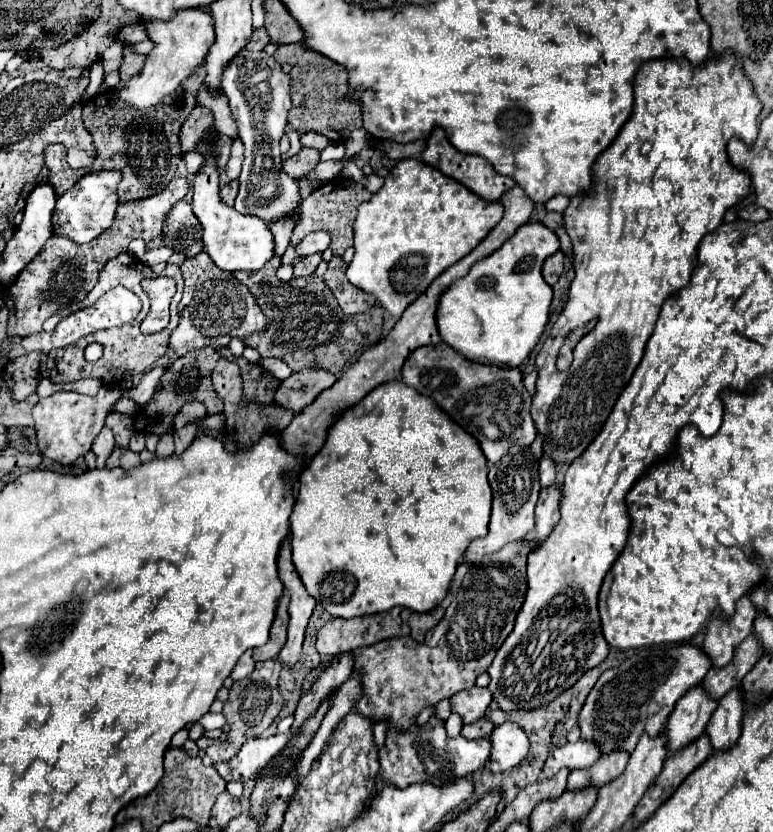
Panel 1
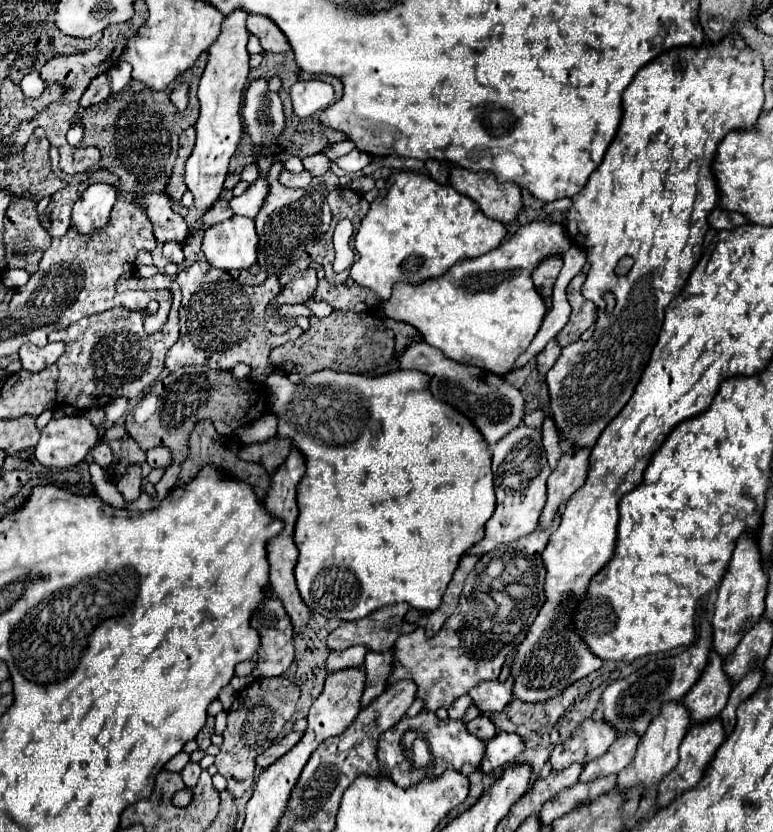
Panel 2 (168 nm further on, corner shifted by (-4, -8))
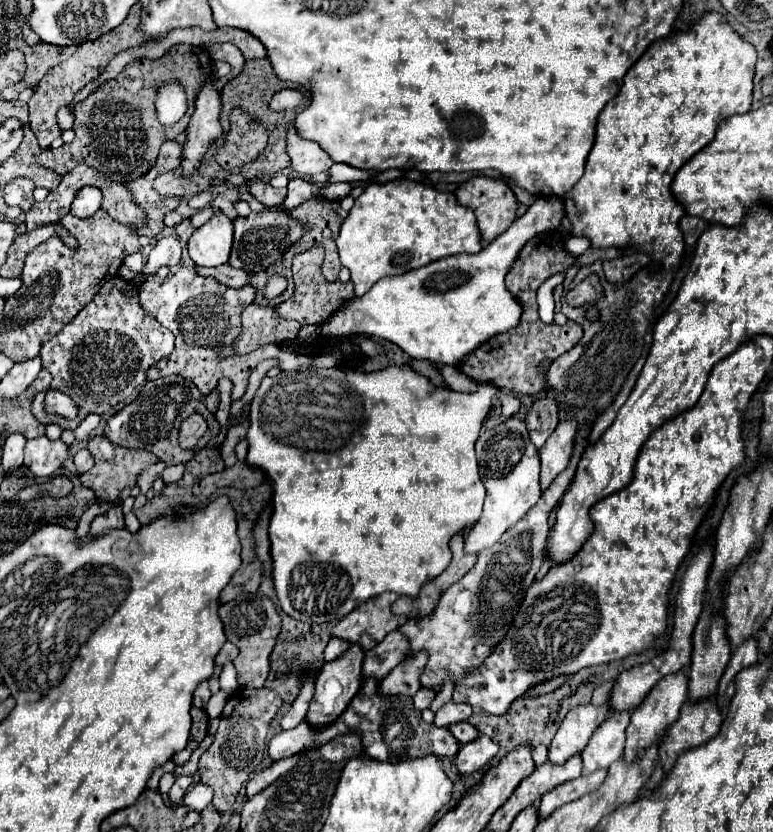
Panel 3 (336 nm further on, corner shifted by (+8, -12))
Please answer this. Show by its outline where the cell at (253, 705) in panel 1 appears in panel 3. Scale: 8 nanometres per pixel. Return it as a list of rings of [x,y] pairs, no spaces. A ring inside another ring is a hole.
[[[238,689],[220,715],[220,727],[212,745],[200,757],[200,779],[214,789],[214,807],[218,813],[232,809],[244,781],[262,763],[266,751],[268,725],[282,707],[282,699],[270,689]]]

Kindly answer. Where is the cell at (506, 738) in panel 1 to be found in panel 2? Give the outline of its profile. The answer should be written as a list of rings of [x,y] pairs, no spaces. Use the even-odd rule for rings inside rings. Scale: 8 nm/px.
[[[496,733],[496,737],[486,743],[486,755],[480,769],[484,773],[492,773],[498,767],[514,763],[520,753],[524,753],[524,741],[520,741],[516,733]]]

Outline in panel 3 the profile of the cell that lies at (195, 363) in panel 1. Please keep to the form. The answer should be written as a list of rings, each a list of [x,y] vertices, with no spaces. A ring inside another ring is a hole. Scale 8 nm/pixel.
[[[170,375],[170,377],[162,377],[158,381],[146,381],[144,387],[140,389],[138,397],[126,405],[120,413],[112,415],[106,421],[104,427],[104,435],[120,447],[128,447],[128,449],[146,449],[150,453],[154,453],[156,457],[160,457],[164,463],[168,465],[178,465],[178,463],[188,463],[192,459],[190,451],[184,451],[176,437],[178,437],[178,427],[182,423],[182,419],[190,417],[192,413],[200,413],[204,415],[204,419],[216,419],[204,405],[204,397],[200,395],[196,401],[196,387],[178,375]]]

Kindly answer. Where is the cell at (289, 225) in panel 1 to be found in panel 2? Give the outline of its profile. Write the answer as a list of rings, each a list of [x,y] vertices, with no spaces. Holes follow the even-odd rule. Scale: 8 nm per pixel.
[[[274,165],[268,175],[270,191],[262,211],[256,217],[256,231],[260,235],[258,245],[258,265],[266,269],[270,275],[282,273],[288,265],[292,265],[304,251],[304,247],[324,235],[330,227],[330,209],[322,209],[324,203],[324,187],[326,191],[334,191],[338,187],[338,177],[328,171],[320,177],[314,177],[306,189],[288,189],[278,181],[278,167]]]

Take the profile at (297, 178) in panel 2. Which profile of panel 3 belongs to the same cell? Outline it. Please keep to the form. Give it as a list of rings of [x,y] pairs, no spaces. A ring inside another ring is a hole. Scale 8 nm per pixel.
[[[256,181],[250,185],[250,195],[268,207],[276,207],[276,205],[280,205],[280,201],[284,201],[286,189],[274,189],[270,183]]]

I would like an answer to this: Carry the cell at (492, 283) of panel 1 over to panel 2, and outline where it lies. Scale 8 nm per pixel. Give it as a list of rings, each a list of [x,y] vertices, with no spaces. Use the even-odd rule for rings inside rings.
[[[532,221],[520,227],[506,243],[476,259],[456,263],[438,279],[422,285],[400,283],[390,301],[382,303],[386,317],[414,325],[424,341],[464,365],[508,375],[516,359],[536,337],[548,307],[532,285],[532,269],[550,255],[564,255],[572,247],[564,225]]]

